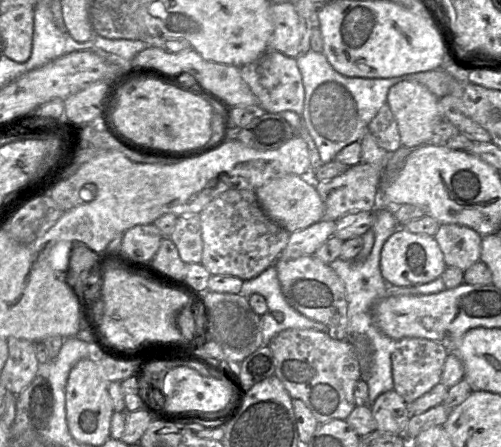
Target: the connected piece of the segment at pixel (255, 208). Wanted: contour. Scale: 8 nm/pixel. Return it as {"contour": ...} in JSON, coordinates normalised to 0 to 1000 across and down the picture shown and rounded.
{"contour":[[[457,423],[397,481],[405,535],[399,591],[421,615],[461,615],[485,629],[509,622],[547,593],[577,539],[579,521],[529,479],[503,423]]]}

